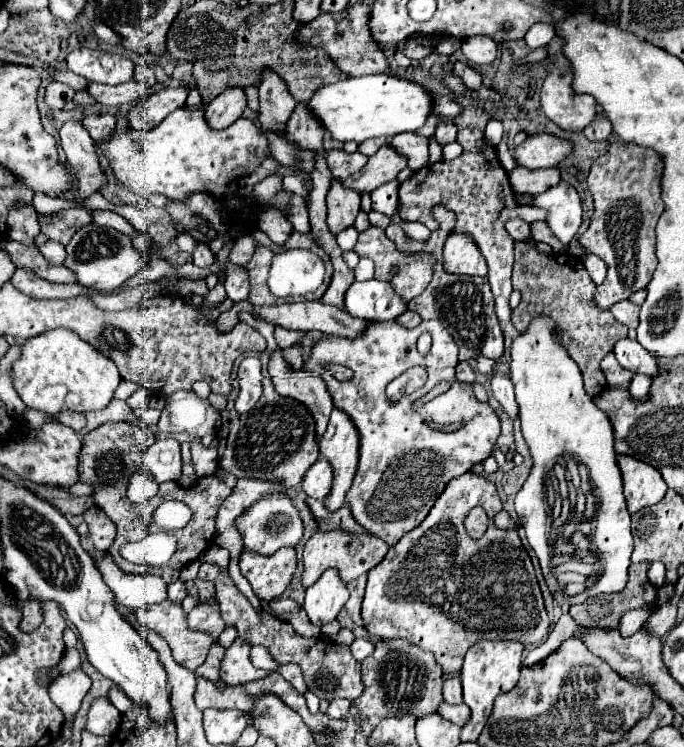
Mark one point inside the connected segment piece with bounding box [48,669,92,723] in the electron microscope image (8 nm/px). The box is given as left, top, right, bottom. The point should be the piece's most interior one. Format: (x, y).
(67, 692)

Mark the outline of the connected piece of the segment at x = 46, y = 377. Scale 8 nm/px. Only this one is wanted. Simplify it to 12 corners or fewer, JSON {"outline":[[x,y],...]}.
{"outline":[[74,331],[32,337],[14,389],[56,415],[110,403],[120,373]]}

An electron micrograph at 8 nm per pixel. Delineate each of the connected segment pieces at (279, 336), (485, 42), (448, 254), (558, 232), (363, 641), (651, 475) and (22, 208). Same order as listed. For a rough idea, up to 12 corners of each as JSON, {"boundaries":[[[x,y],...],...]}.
{"boundaries":[[[275,327],[279,347],[286,349],[305,337],[306,332]],[[486,35],[462,41],[470,63],[490,65],[496,59],[496,43]],[[450,235],[444,269],[486,277],[486,261],[466,235]],[[566,181],[532,195],[554,237],[568,247],[582,225],[582,203]],[[356,637],[350,651],[362,663],[374,653],[374,643]],[[618,455],[630,513],[664,499],[668,487],[652,465]],[[30,203],[8,211],[8,235],[32,247],[40,233],[38,213]]]}

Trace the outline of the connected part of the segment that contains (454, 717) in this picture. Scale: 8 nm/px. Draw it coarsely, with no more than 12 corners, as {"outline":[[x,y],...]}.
{"outline":[[442,703],[438,707],[444,719],[464,727],[470,719],[470,709]]}

